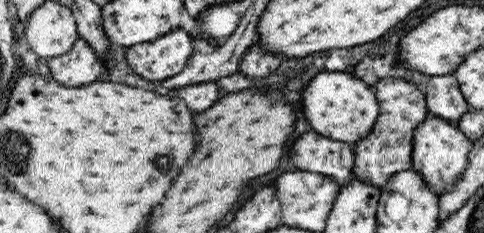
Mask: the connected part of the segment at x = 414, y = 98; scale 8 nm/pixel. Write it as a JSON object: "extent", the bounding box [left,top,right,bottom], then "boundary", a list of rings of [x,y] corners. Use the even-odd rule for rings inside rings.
{"extent":[352,77,431,188],"boundary":[[[395,77],[381,78],[375,85],[380,104],[378,118],[370,134],[352,144],[354,166],[352,172],[358,180],[382,188],[392,174],[412,168],[412,136],[416,126],[431,116],[426,106],[423,88],[413,80]]]}

